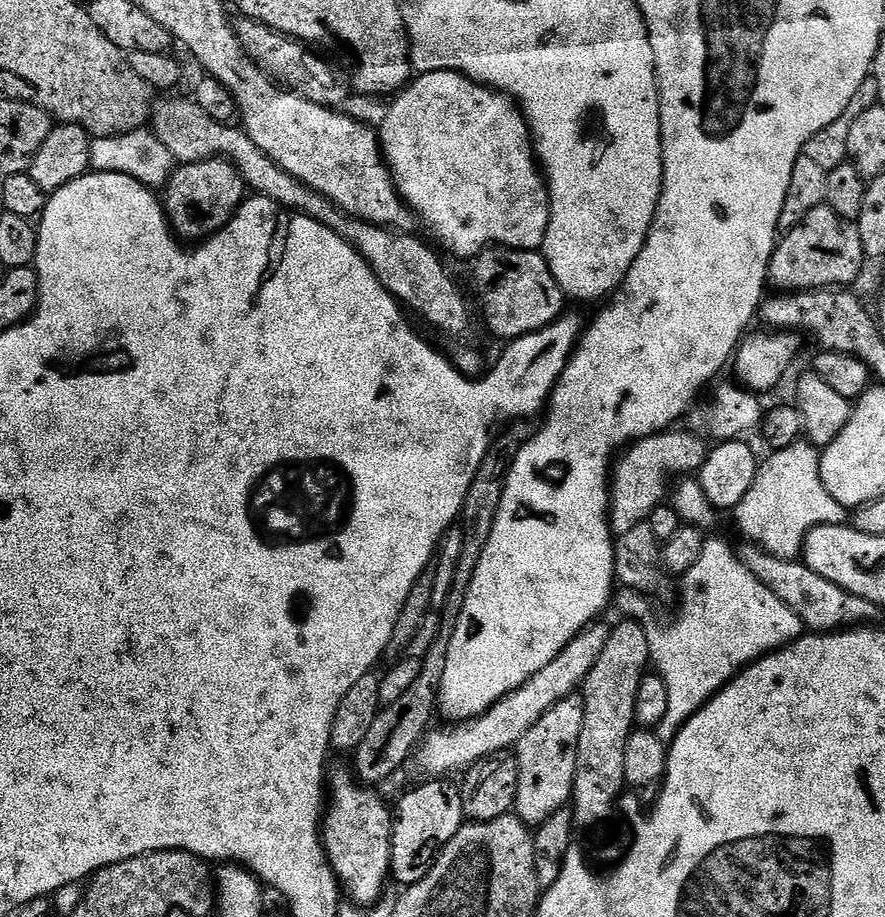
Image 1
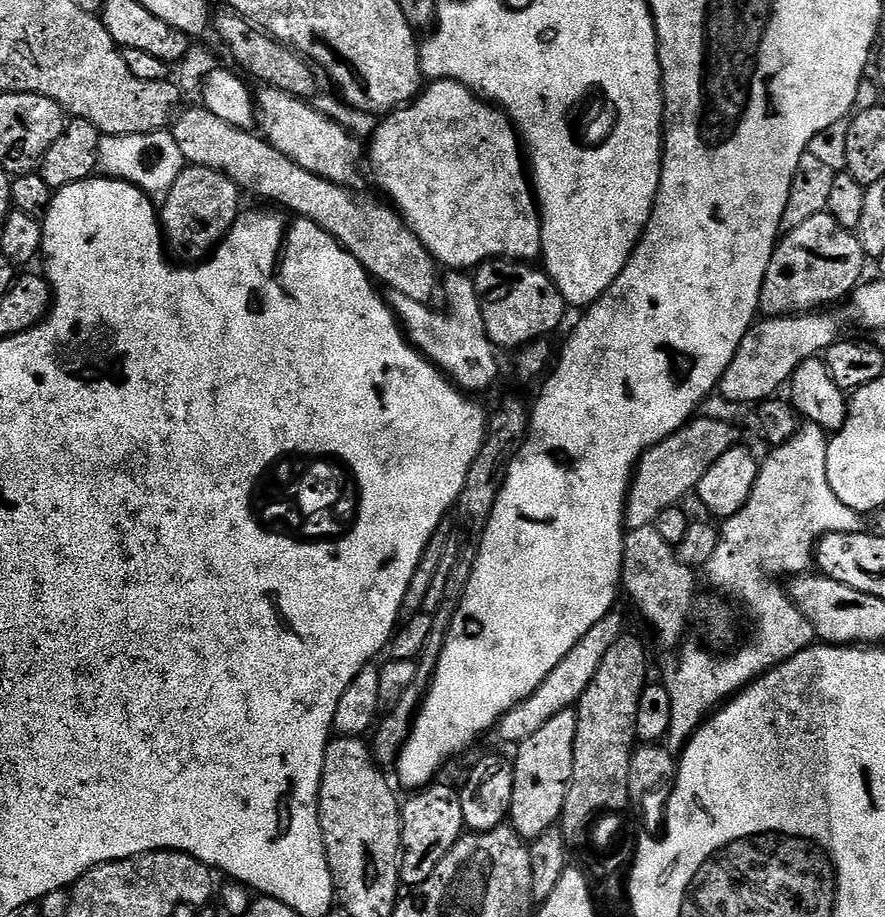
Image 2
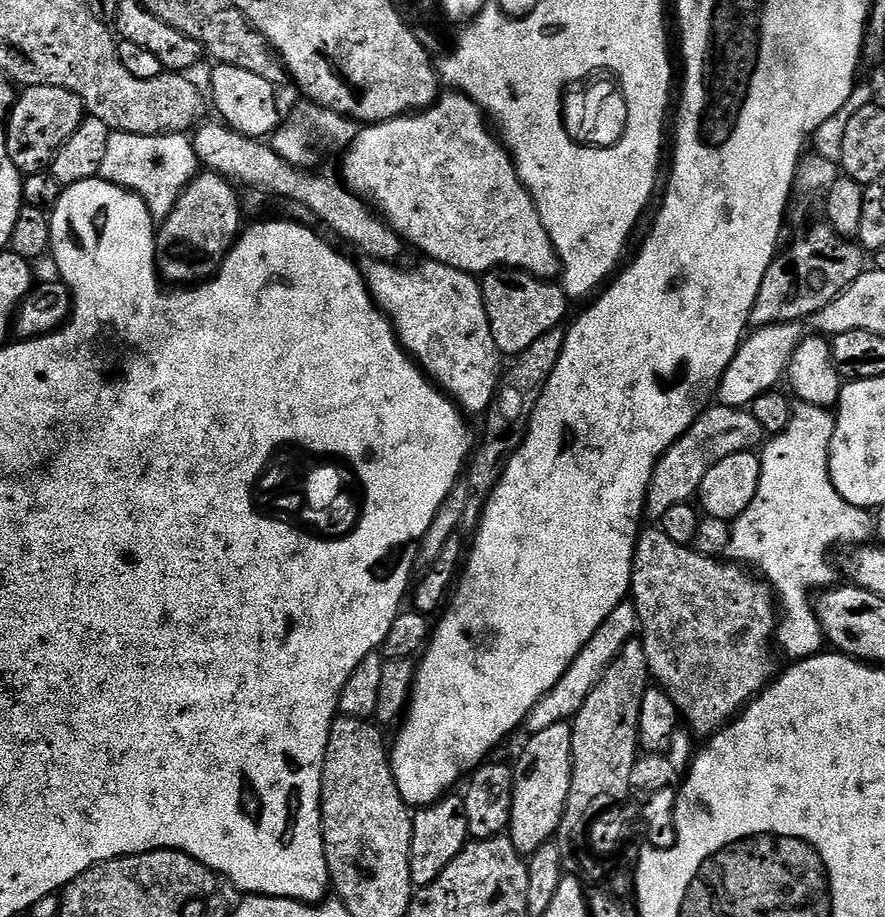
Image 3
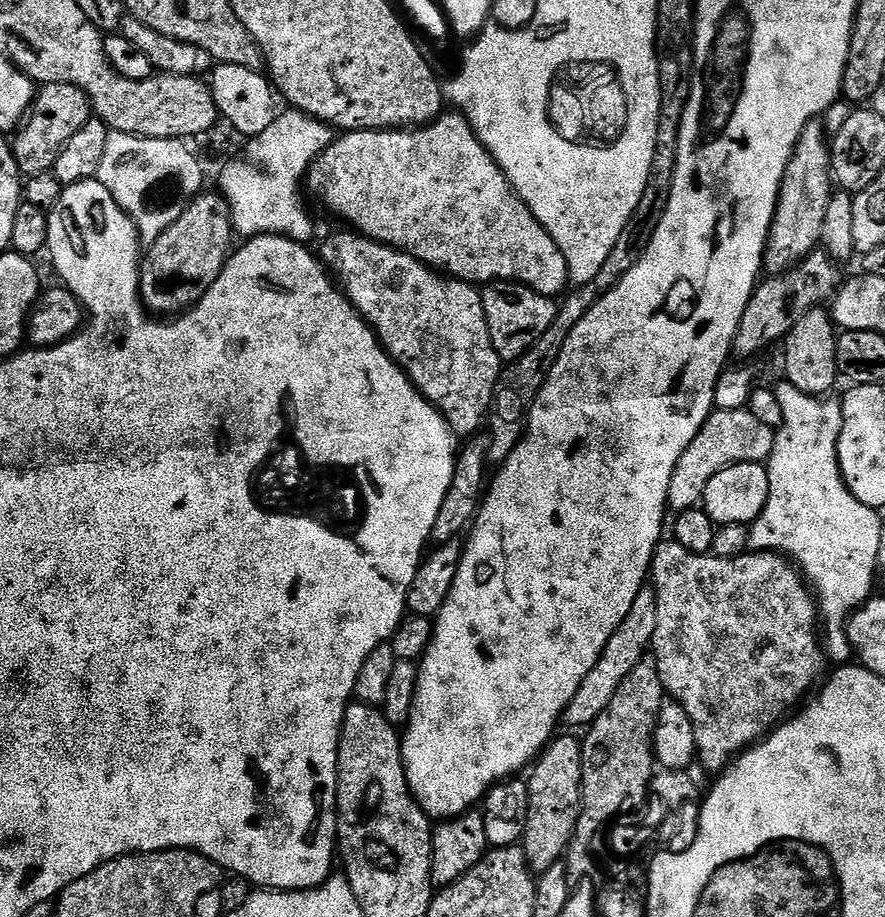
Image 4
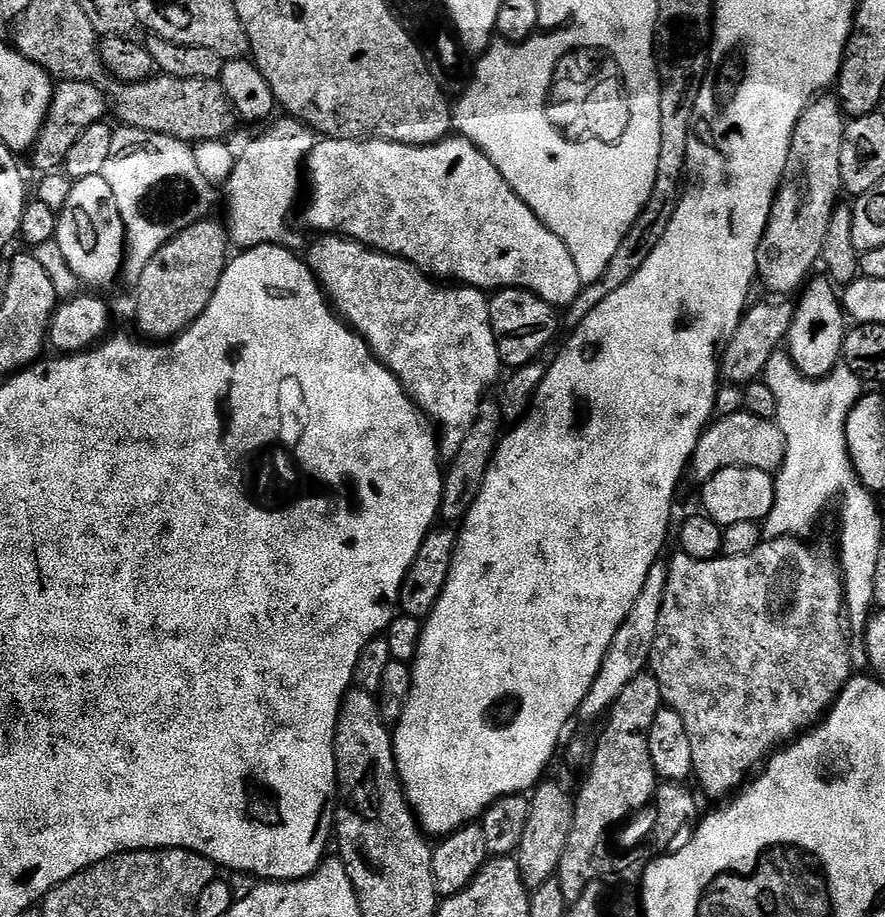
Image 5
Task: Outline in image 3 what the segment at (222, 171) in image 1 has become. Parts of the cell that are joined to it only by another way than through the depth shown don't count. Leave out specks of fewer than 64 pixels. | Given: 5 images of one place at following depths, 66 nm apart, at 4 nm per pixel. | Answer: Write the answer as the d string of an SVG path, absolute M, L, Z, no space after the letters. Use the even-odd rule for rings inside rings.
M207 170L189 182L156 234L156 270L161 281L172 286L195 286L215 276L242 231L240 198L235 190L223 176Z

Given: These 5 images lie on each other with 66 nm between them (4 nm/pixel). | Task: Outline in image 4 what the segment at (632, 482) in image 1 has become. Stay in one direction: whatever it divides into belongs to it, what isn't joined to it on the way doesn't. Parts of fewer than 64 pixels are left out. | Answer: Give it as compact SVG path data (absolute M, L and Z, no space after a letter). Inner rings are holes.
M747 407L713 411L702 430L698 430L694 442L686 446L673 468L667 487L667 507L673 513L697 507L698 501L703 497L706 482L710 482L710 478L714 478L718 470L735 464L764 464L772 454L775 441L775 431L758 422L758 418L754 418L754 414Z

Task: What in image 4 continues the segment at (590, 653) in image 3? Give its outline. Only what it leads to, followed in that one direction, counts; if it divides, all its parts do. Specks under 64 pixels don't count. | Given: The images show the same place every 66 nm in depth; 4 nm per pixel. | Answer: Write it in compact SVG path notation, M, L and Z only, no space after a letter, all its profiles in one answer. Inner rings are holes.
M645 590L641 592L630 612L626 614L624 620L609 637L604 651L600 653L599 661L593 664L583 682L578 686L571 702L562 713L563 723L586 726L608 705L610 698L616 693L618 685L628 676L634 665L640 664L645 659L652 643L655 617L656 597L651 591Z

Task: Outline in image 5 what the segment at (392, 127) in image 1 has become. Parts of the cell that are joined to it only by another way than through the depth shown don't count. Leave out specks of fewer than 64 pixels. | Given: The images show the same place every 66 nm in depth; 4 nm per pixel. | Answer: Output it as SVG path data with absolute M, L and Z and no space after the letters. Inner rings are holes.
M449 134L437 144L399 144L389 140L365 138L363 140L338 140L335 138L321 139L314 146L314 150L307 158L306 172L313 176L312 201L304 212L304 220L316 231L316 234L339 234L347 236L349 240L357 240L367 248L374 248L377 252L386 252L390 256L401 256L410 261L415 268L436 278L449 276L449 281L459 282L461 285L481 290L499 290L501 288L526 288L529 292L536 292L547 304L557 310L567 309L578 298L580 289L580 275L578 266L574 266L574 258L570 258L570 250L566 250L566 242L558 238L547 226L536 217L534 210L513 188L502 178L498 166L482 154L482 150L470 143L467 138L459 134Z

